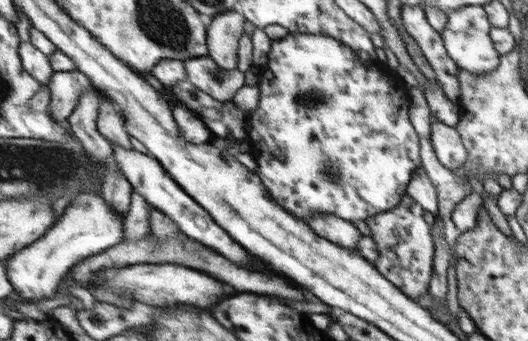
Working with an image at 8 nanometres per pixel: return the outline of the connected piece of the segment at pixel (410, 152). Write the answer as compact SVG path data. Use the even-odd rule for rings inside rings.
M291 32L274 42L273 55L269 57L263 74L258 77L258 88L260 99L257 108L247 115L247 121L251 126L247 149L259 166L257 173L260 179L276 203L286 208L296 218L304 219L308 224L316 214L330 214L350 222L355 220L366 222L376 215L385 216L388 211L399 205L404 188L410 182L412 172L420 164L420 160L418 160L418 138L408 122L408 99L405 94L402 98L403 94L397 92L399 88L392 86L387 69L379 64L368 65L367 62L363 62L347 43L332 38L331 35Z

